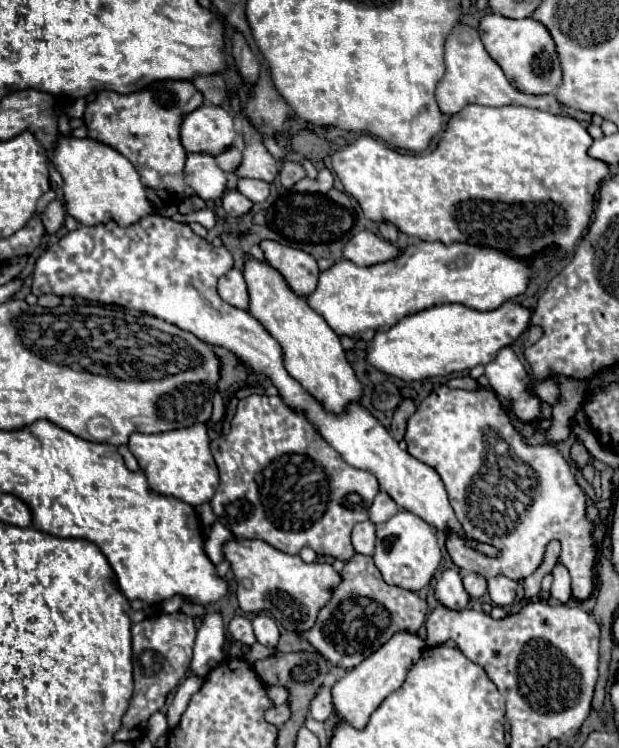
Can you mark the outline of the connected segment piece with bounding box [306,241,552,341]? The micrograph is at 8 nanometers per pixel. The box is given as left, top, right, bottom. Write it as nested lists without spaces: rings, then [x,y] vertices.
[[[422,241],[406,247],[398,259],[372,267],[358,267],[348,259],[334,263],[320,273],[318,287],[312,295],[306,295],[306,301],[326,319],[338,337],[348,335],[354,341],[372,341],[376,331],[388,331],[388,327],[404,319],[404,315],[414,315],[432,305],[460,303],[476,311],[492,311],[504,301],[524,293],[530,275],[544,269],[550,261],[552,253],[526,263],[486,247]]]

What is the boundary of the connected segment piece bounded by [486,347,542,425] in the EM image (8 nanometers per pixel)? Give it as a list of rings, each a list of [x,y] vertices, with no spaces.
[[[510,347],[498,351],[496,359],[486,365],[486,377],[490,387],[506,399],[510,411],[522,423],[536,423],[540,419],[542,401],[534,391],[532,379],[524,363]]]

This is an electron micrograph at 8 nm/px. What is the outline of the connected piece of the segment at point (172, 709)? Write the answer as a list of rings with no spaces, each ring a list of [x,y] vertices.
[[[188,675],[184,679],[184,683],[178,687],[178,691],[176,691],[176,695],[174,695],[174,699],[172,699],[170,707],[168,707],[168,723],[170,723],[170,727],[174,727],[178,723],[180,715],[184,713],[188,701],[190,701],[190,697],[202,687],[202,683],[204,683],[204,679],[200,679],[198,675]]]

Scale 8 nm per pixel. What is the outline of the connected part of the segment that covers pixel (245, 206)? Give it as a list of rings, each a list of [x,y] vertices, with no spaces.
[[[228,191],[222,197],[222,207],[224,207],[226,215],[230,215],[234,219],[240,219],[242,215],[246,215],[252,209],[252,203],[240,191]]]

